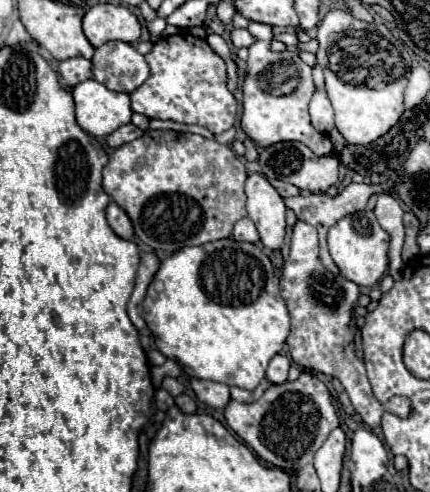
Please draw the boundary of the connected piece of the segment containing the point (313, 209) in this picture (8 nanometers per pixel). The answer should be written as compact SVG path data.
M351 183L351 185L349 185L343 193L339 193L337 197L329 197L329 195L325 195L325 193L305 193L305 195L297 195L297 197L285 199L285 205L297 215L299 221L305 221L305 223L317 227L317 231L319 231L319 245L321 245L321 261L325 263L325 267L327 267L331 273L339 273L337 267L335 267L335 263L333 263L333 259L331 259L331 255L329 255L329 249L327 249L327 231L329 231L339 219L343 219L345 215L351 215L351 213L355 213L355 211L363 211L365 205L367 205L369 195L381 193L383 189L387 189L387 187L391 187L391 185L393 185L393 183L383 183L383 185L363 185L363 183L359 185L359 183Z

